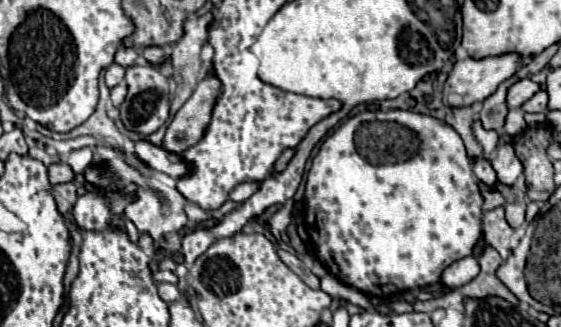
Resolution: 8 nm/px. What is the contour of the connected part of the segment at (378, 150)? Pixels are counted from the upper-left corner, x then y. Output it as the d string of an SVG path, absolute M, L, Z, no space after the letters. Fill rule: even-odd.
M413 109L388 110L388 112L364 110L352 116L350 120L346 120L340 128L336 128L336 132L324 140L324 144L320 146L320 152L314 156L312 168L306 180L306 192L304 192L304 226L308 228L308 234L318 250L318 260L326 266L326 270L332 276L336 276L340 282L356 288L362 294L368 294L374 298L388 298L390 294L398 294L406 290L420 290L420 288L440 282L442 270L446 270L446 266L450 266L452 262L460 258L474 254L474 248L478 246L482 238L482 204L484 204L484 198L474 178L464 142L452 126L446 126L444 121L418 113ZM400 144L418 144L418 152L406 162L400 162Z

